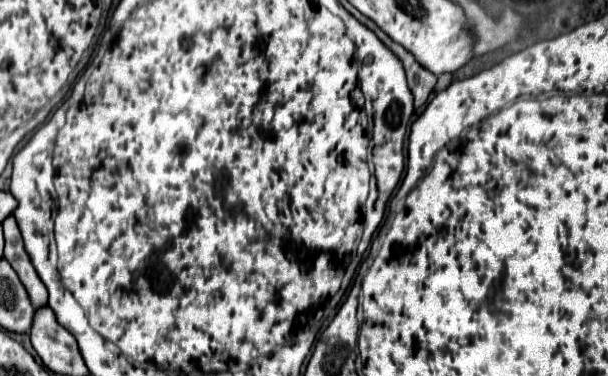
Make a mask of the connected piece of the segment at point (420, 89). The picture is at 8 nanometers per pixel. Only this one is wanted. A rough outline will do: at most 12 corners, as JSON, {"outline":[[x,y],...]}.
{"outline":[[409,51],[403,55],[407,85],[415,109],[429,99],[437,77],[419,67]]}

